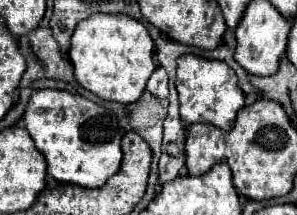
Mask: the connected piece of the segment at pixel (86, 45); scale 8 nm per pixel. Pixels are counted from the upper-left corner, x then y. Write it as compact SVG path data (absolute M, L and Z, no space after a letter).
M93 16L83 20L71 38L69 60L75 68L77 82L103 100L131 104L143 92L155 70L153 40L147 28L129 16Z

